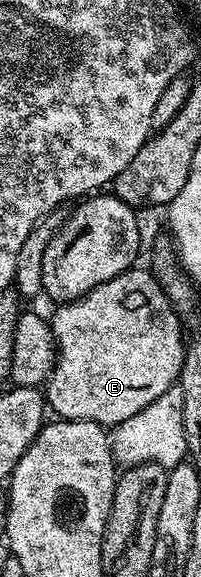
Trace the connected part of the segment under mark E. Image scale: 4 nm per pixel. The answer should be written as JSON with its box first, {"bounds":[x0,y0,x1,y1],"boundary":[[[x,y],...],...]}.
{"bounds":[45,268,185,428],"boundary":[[[132,268],[121,272],[117,276],[113,276],[113,280],[105,280],[105,284],[97,284],[97,288],[93,288],[85,296],[54,307],[55,315],[50,315],[49,321],[51,334],[55,338],[57,353],[55,355],[55,367],[51,369],[51,374],[45,383],[45,401],[52,415],[68,422],[95,422],[104,428],[114,428],[121,425],[125,420],[129,420],[129,416],[137,416],[137,412],[141,412],[141,408],[153,404],[153,400],[157,400],[157,396],[161,396],[169,387],[178,383],[185,353],[183,330],[179,327],[178,316],[180,317],[180,315],[177,313],[176,307],[172,306],[171,301],[165,296],[165,292],[154,273],[150,269],[139,269]]]}

